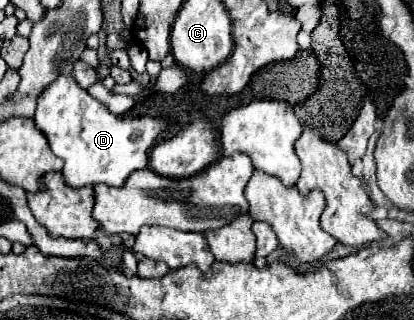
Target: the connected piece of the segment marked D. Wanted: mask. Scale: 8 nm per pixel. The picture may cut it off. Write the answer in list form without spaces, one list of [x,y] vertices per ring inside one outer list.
[[[59,76],[37,100],[35,124],[49,140],[55,156],[63,158],[63,176],[67,184],[77,186],[123,186],[125,180],[149,166],[151,148],[171,132],[171,122],[163,116],[121,116],[91,98],[73,78]]]

